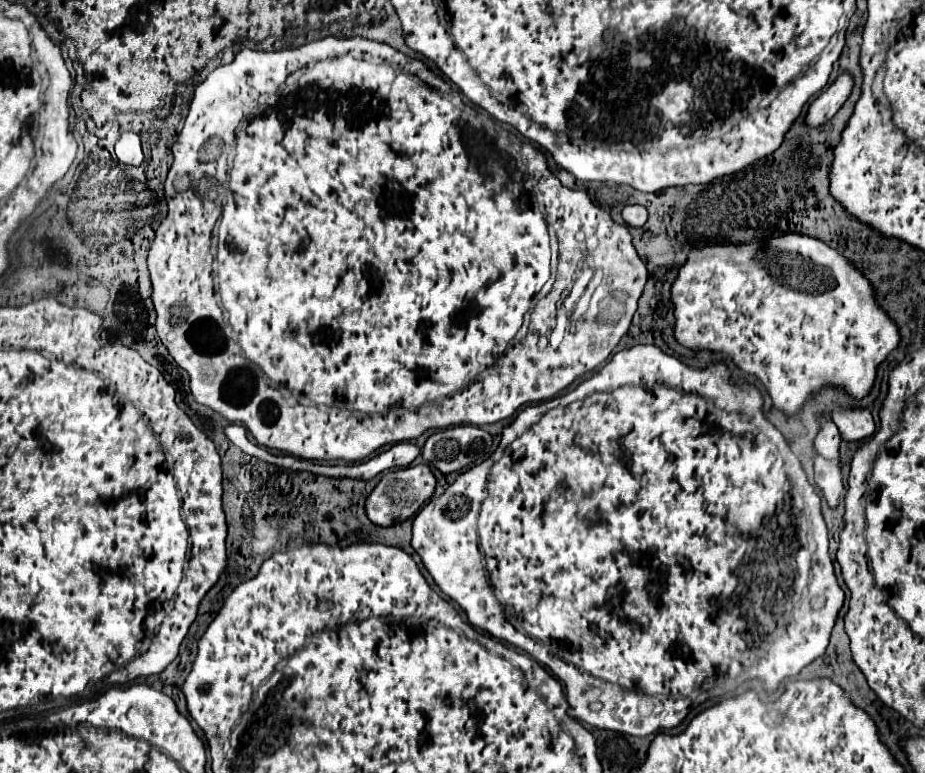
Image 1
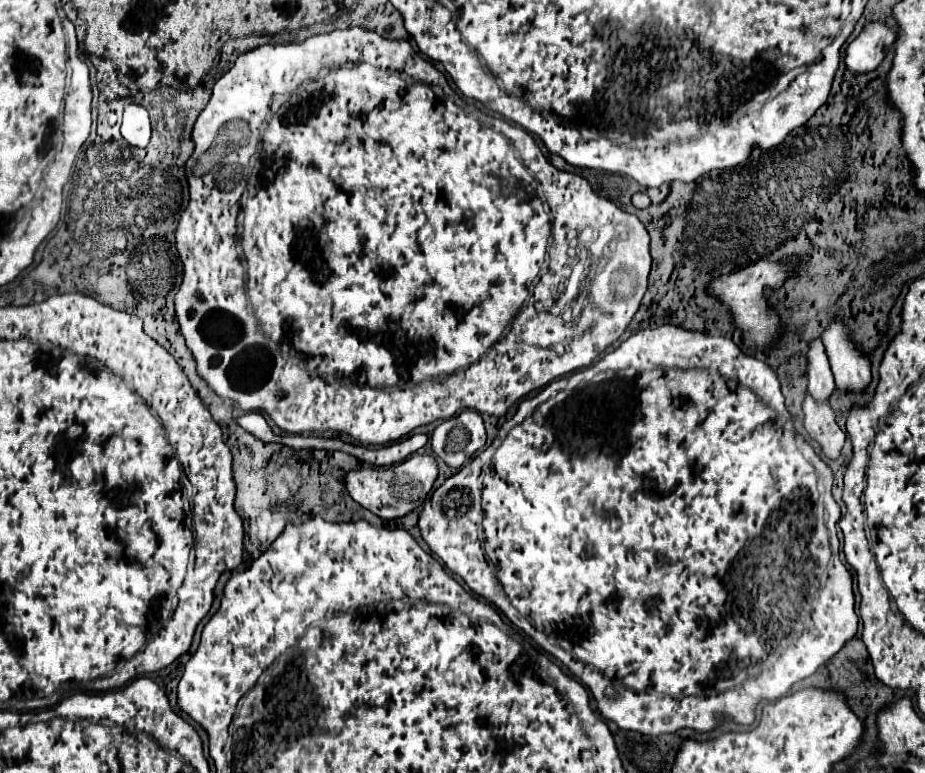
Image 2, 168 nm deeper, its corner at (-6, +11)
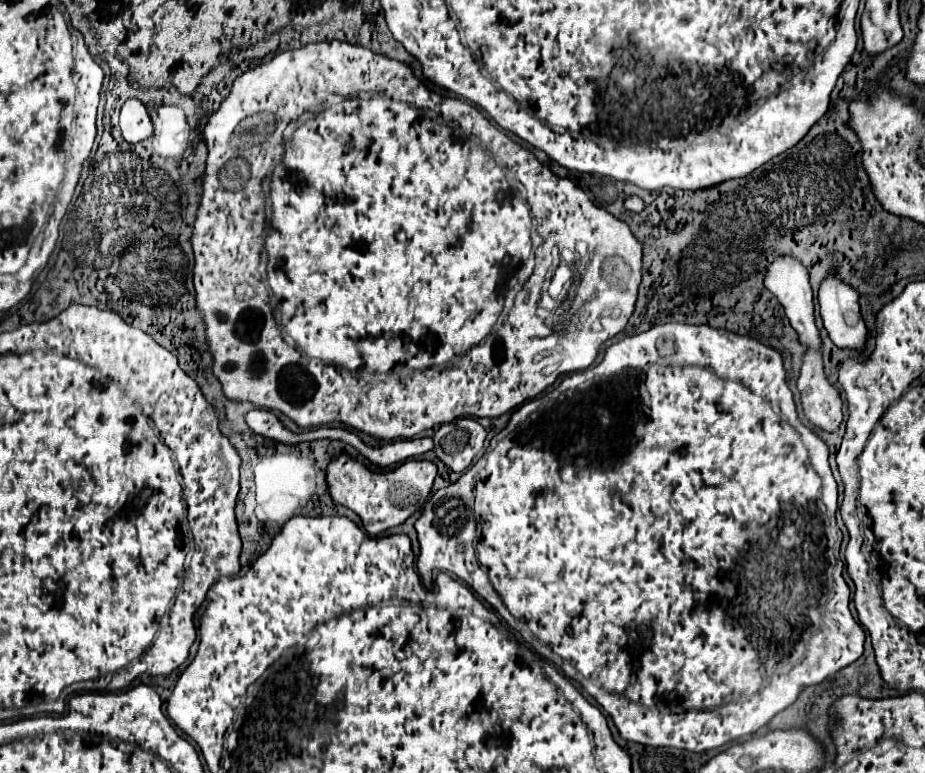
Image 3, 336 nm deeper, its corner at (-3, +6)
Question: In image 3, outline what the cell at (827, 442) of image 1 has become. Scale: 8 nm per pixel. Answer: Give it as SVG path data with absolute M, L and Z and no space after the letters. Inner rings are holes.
M781 257L775 259L769 265L769 271L765 275L765 287L779 299L779 303L785 307L785 315L791 323L791 327L797 331L799 335L799 343L805 345L807 351L823 351L823 339L819 335L819 329L815 327L815 315L813 315L813 291L809 287L809 275L805 273L805 269L801 267L801 263L797 263L797 259L793 257Z

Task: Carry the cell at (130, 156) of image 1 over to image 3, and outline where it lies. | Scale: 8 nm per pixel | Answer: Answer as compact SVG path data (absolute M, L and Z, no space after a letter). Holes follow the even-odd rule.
M129 99L121 107L121 117L119 117L119 127L121 135L127 143L135 145L153 135L153 121L145 109L145 105L139 99Z

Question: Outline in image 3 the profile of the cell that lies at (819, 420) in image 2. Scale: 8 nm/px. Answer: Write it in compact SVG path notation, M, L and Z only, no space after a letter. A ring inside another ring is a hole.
M805 353L797 387L807 421L827 433L835 433L843 421L841 397L839 391L825 379L821 355Z

